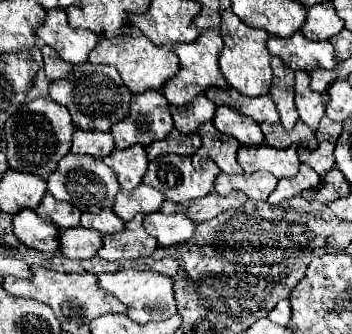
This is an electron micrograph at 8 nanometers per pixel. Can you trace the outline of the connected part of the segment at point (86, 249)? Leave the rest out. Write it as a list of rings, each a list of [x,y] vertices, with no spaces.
[[[83,226],[61,230],[59,234],[61,252],[73,260],[89,260],[101,248],[101,234]]]

